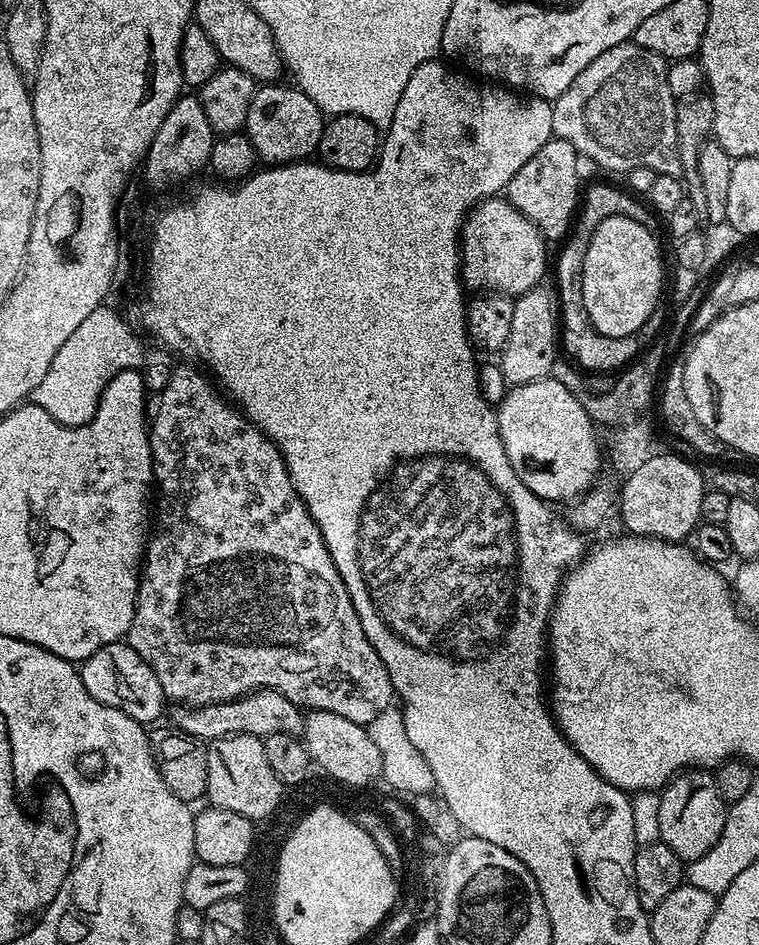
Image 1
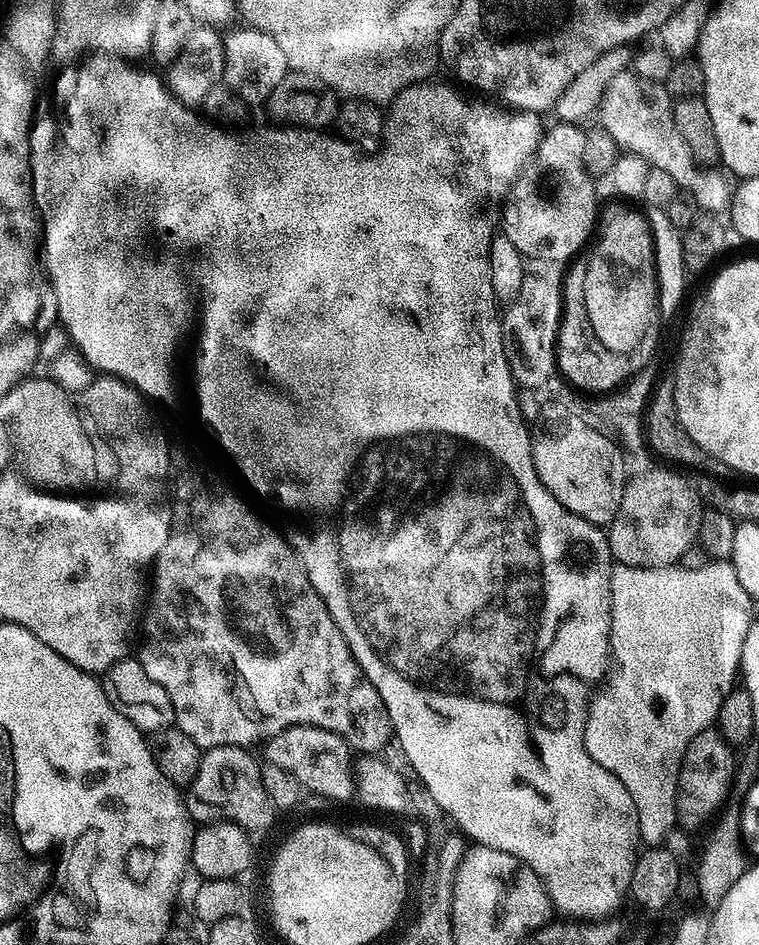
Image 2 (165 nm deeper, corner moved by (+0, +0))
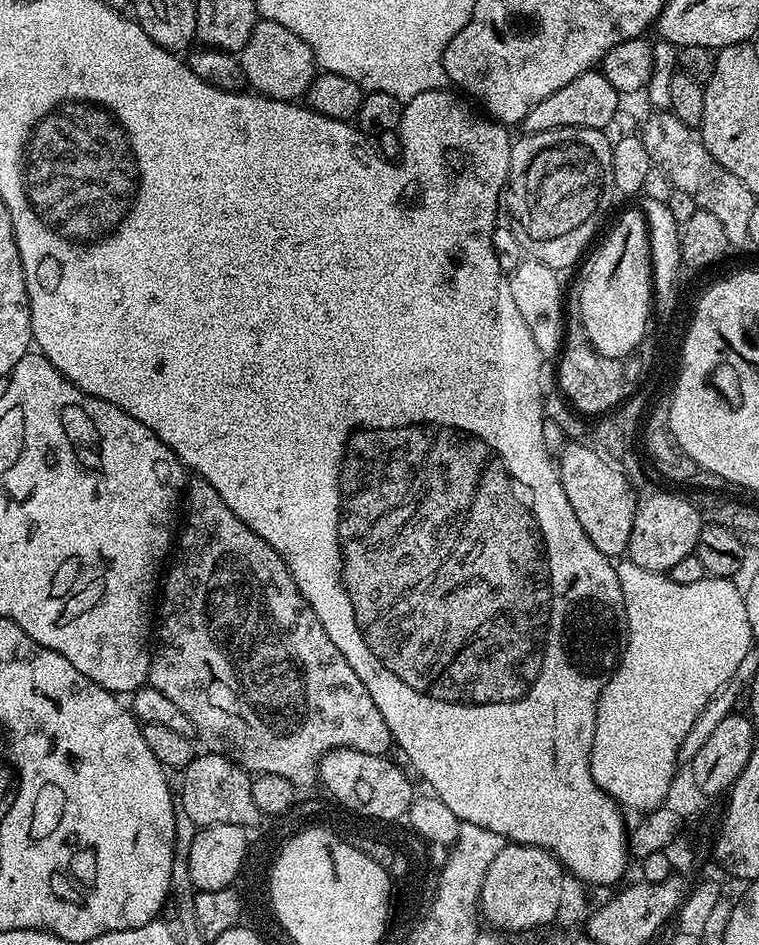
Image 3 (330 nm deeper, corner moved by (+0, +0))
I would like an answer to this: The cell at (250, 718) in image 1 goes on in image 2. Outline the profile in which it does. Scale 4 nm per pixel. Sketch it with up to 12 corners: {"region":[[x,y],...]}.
{"region":[[294,724],[262,749],[300,785],[348,795],[344,744]]}

